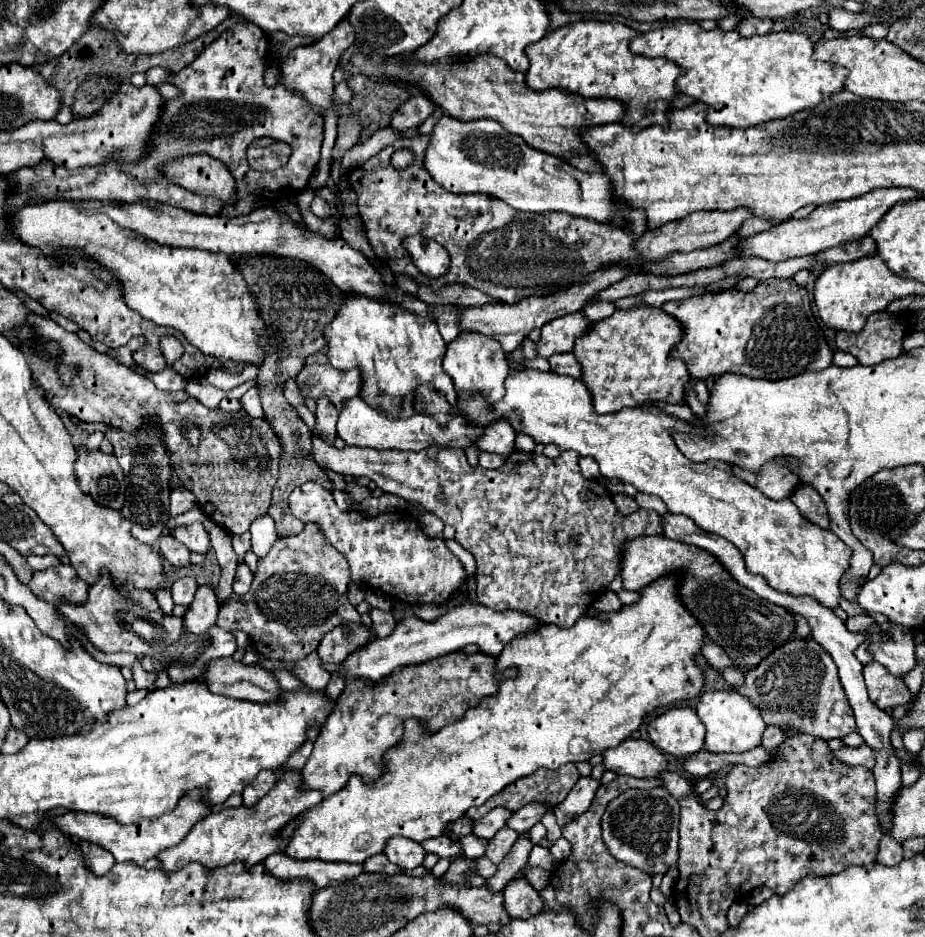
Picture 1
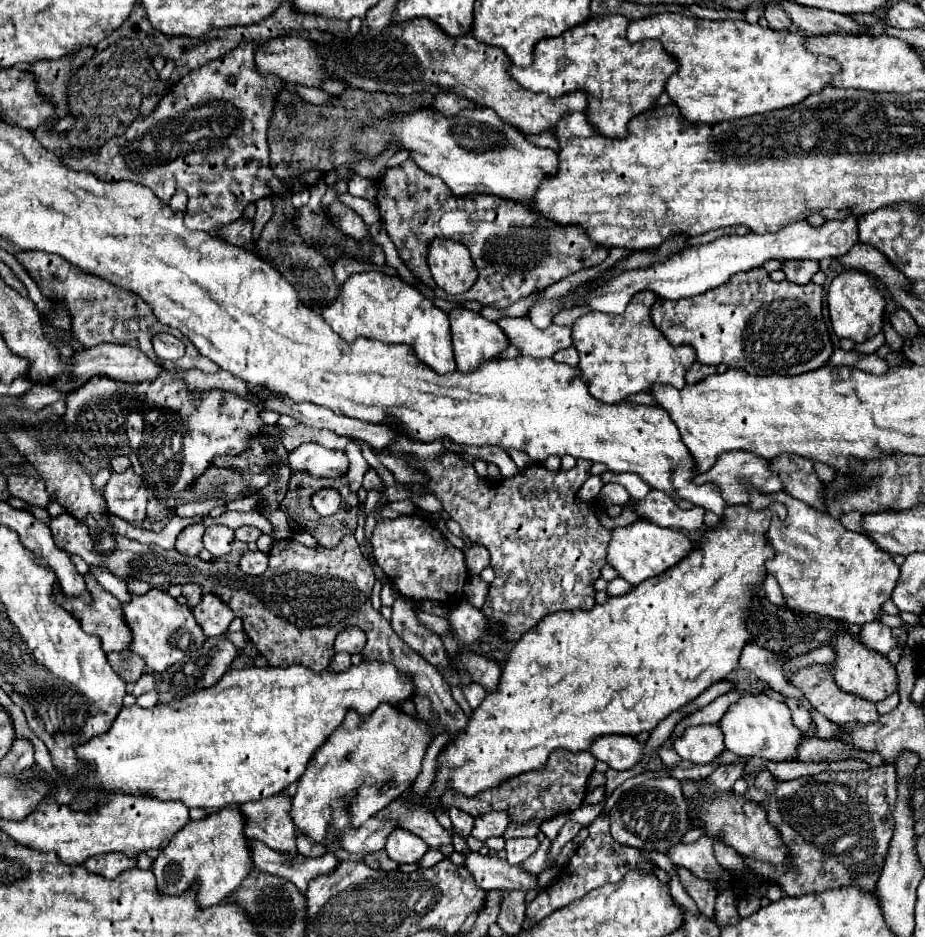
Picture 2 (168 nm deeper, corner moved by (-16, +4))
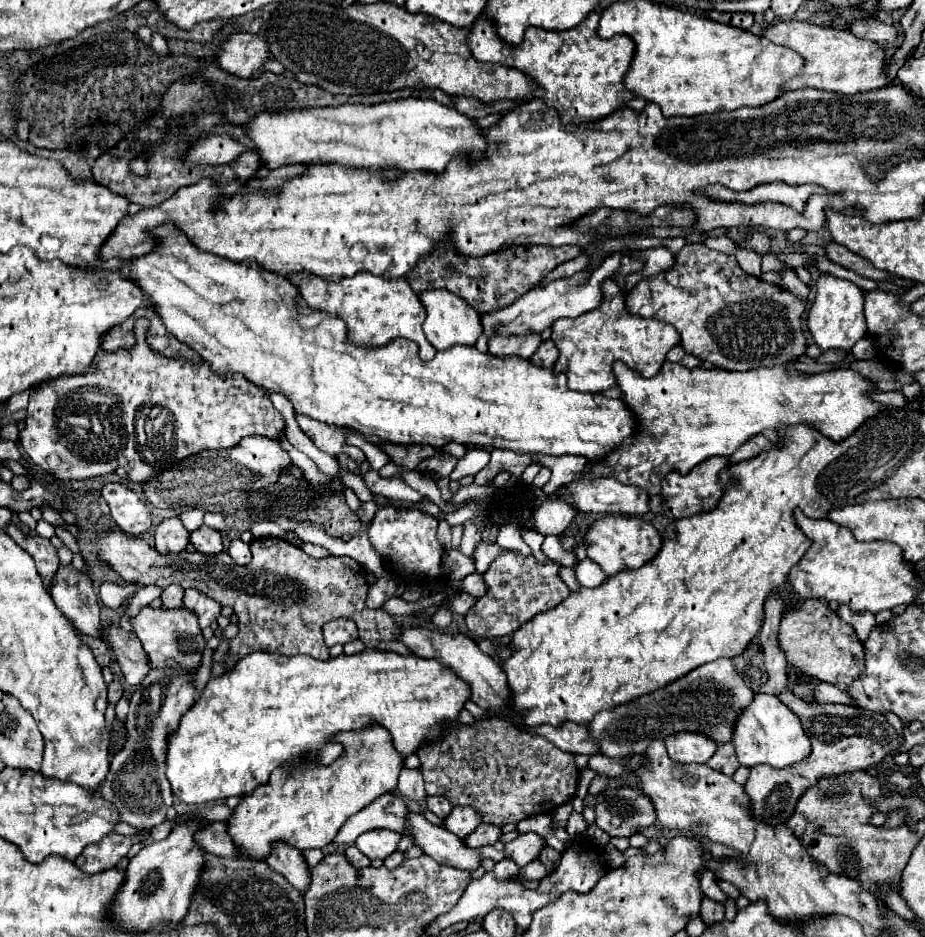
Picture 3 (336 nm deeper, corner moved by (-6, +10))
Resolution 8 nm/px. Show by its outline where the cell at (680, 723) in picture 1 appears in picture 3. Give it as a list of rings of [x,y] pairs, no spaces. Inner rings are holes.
[[[678,732],[674,736],[668,736],[664,744],[668,756],[680,764],[706,764],[716,750],[714,740],[706,740],[706,736],[698,736],[696,732]]]

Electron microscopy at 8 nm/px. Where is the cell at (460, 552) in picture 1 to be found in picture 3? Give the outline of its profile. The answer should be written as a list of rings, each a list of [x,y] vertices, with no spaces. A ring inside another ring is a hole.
[[[456,549],[444,553],[441,567],[445,576],[450,580],[461,581],[466,576],[476,572],[473,560]]]

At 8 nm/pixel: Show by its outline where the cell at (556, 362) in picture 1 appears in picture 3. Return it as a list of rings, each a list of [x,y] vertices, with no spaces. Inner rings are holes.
[[[546,340],[546,342],[542,342],[540,348],[530,356],[530,362],[532,362],[534,366],[552,368],[556,358],[558,358],[558,352],[556,352],[556,348],[554,348],[554,342],[552,342],[552,340]]]

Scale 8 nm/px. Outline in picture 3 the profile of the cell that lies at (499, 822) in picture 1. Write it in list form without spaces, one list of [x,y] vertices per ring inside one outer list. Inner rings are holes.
[[[454,806],[452,812],[444,818],[442,828],[446,828],[448,832],[456,834],[460,840],[464,840],[470,832],[474,832],[474,828],[480,824],[478,814],[474,812],[474,808],[462,808],[462,806]]]

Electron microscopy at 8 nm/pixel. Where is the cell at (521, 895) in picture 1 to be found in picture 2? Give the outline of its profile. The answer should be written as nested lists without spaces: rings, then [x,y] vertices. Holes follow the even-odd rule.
[[[470,852],[466,854],[466,868],[484,890],[540,890],[536,874],[526,872],[522,866],[512,866],[498,856]]]

